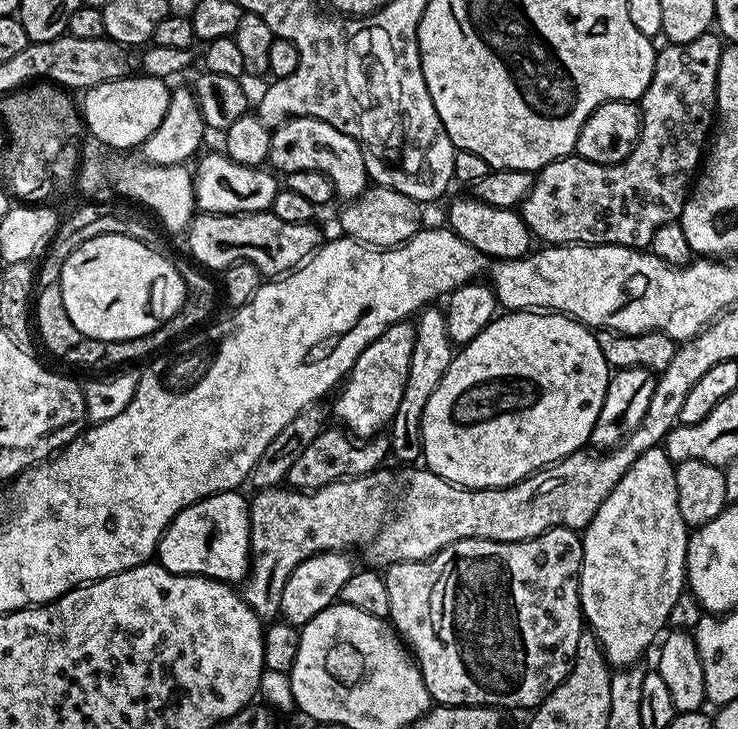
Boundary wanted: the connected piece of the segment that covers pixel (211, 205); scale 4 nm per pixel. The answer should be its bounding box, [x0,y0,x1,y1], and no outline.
[194,150,278,216]

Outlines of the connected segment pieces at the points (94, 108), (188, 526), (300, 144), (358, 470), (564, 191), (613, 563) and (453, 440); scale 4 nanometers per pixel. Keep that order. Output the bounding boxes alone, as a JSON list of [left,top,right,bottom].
[[82,74,172,149],[156,490,253,582],[267,116,370,202],[286,426,390,492],[522,31,721,250],[580,447,690,665],[420,310,610,488]]

